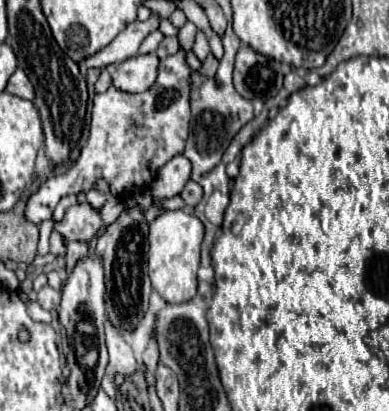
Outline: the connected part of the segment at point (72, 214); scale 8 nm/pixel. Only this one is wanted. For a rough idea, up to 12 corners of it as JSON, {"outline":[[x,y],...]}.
{"outline":[[87,202],[65,212],[53,231],[73,242],[91,242],[101,216]]}

